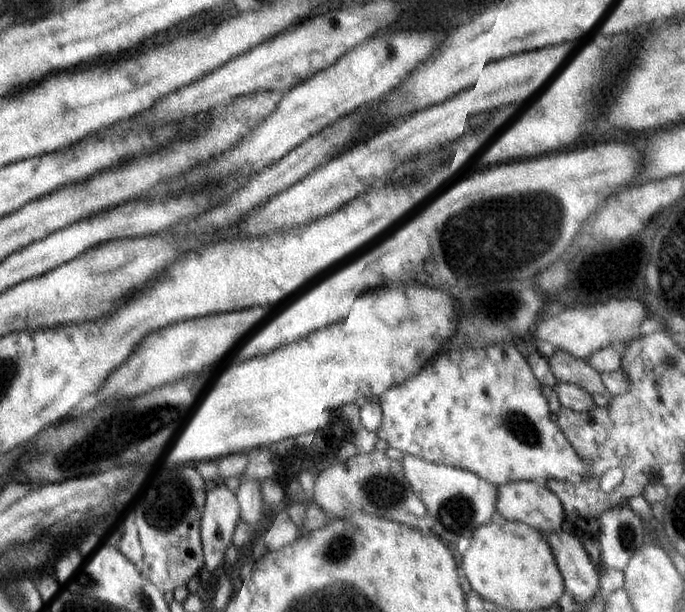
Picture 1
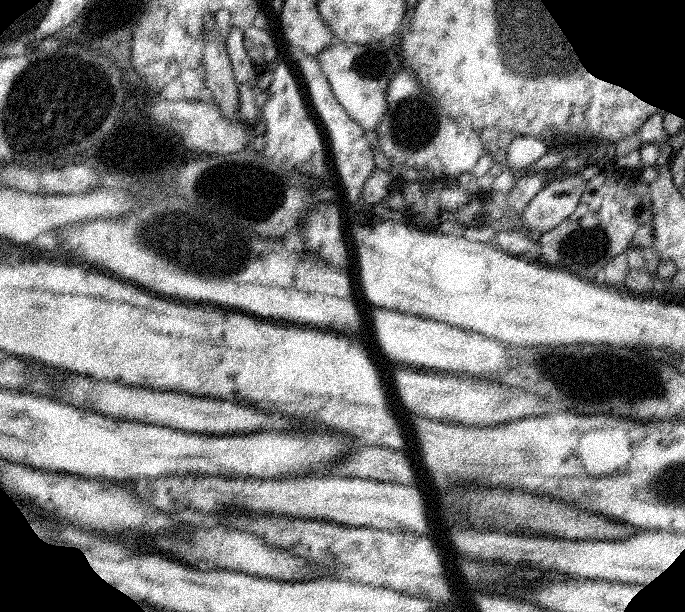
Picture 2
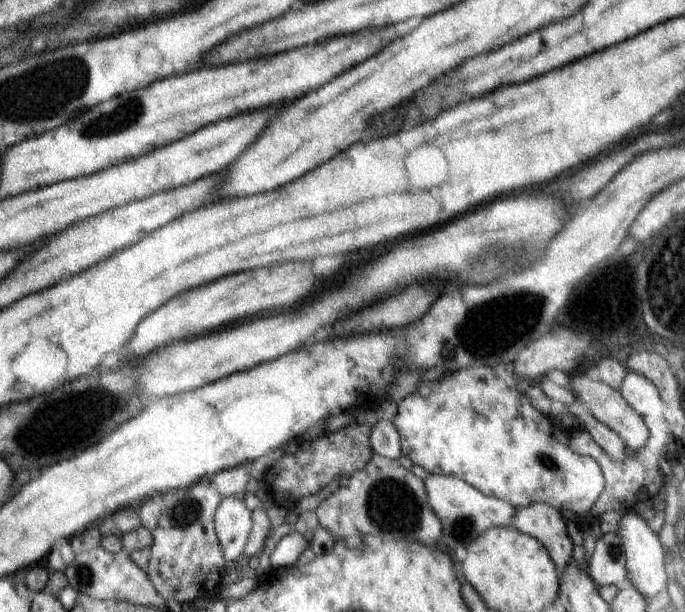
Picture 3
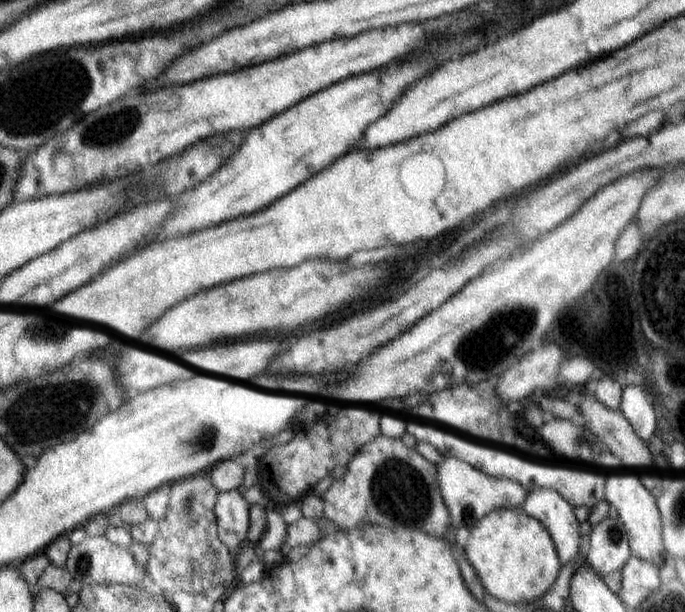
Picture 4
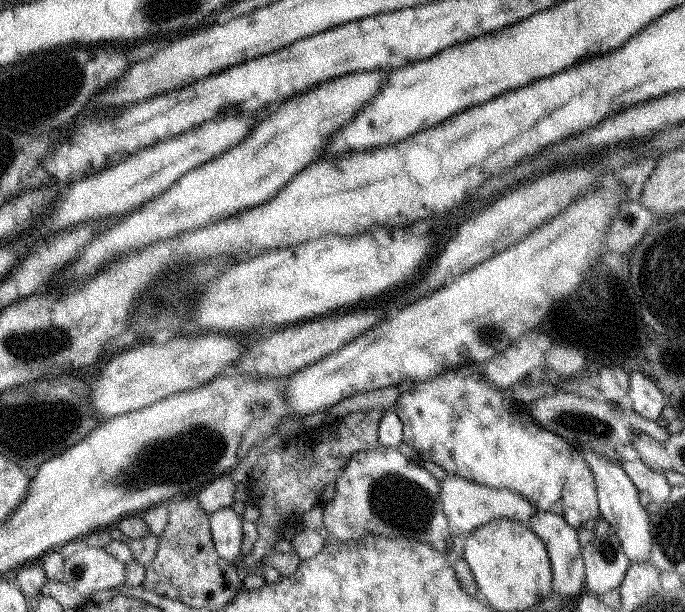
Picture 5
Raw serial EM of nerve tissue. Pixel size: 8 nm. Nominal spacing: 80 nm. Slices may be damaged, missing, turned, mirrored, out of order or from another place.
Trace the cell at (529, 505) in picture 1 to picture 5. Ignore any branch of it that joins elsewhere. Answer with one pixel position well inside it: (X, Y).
(568, 572)

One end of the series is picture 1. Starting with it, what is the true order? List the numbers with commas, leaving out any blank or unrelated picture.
1, 2, 3, 4, 5

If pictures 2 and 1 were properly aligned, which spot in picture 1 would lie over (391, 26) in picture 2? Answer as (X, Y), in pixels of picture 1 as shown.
(469, 554)

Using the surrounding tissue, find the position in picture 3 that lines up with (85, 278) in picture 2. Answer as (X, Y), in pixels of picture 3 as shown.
(567, 163)

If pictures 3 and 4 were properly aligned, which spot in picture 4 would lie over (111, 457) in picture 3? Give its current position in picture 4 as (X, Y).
(114, 444)

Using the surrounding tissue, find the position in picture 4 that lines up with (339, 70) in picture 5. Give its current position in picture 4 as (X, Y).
(337, 78)

